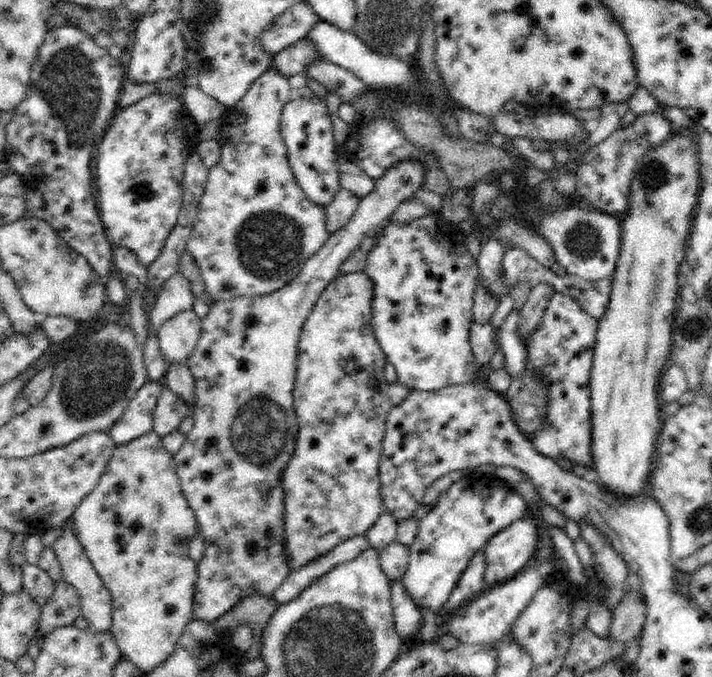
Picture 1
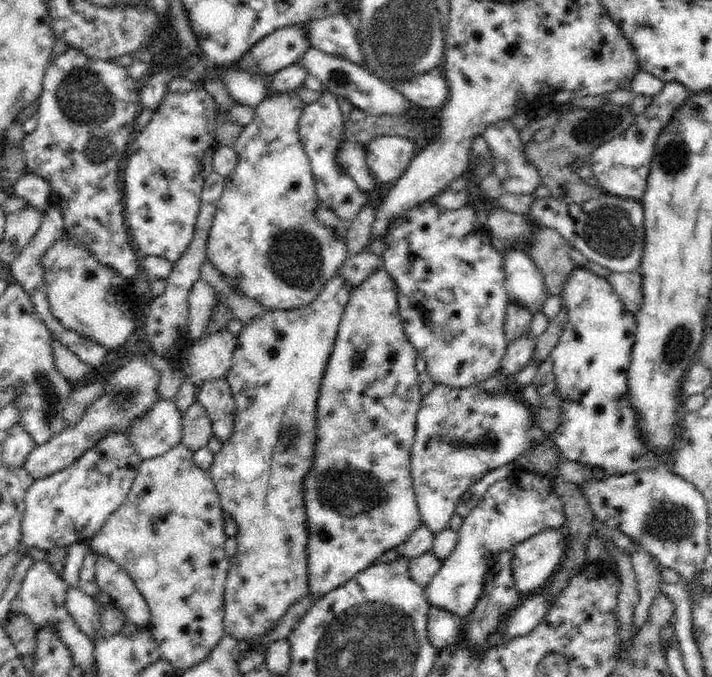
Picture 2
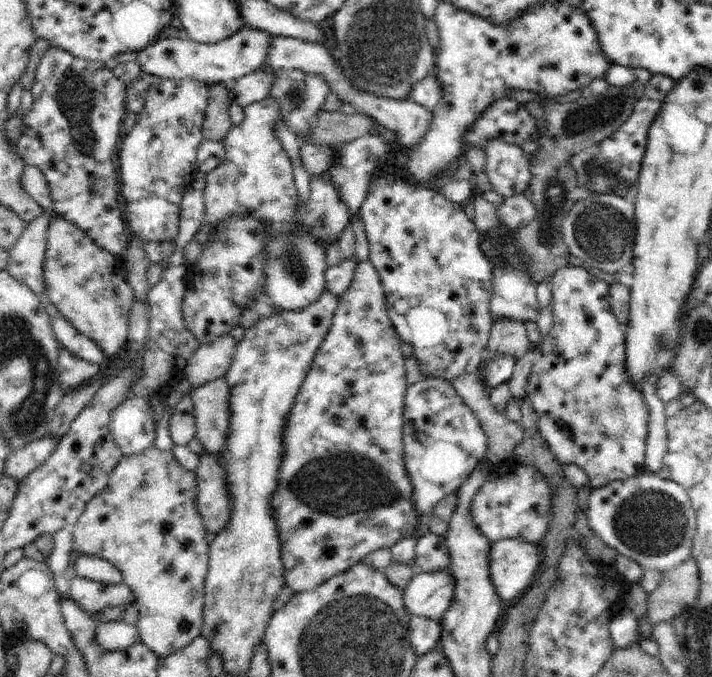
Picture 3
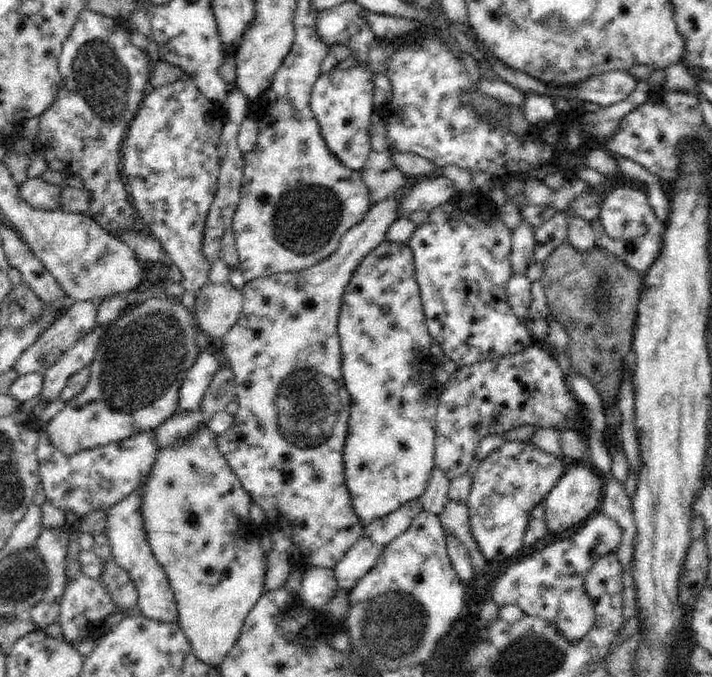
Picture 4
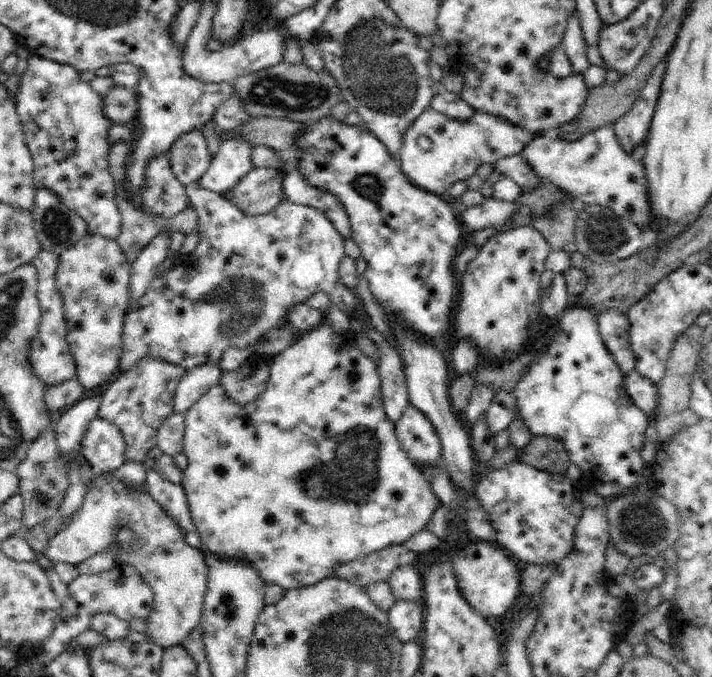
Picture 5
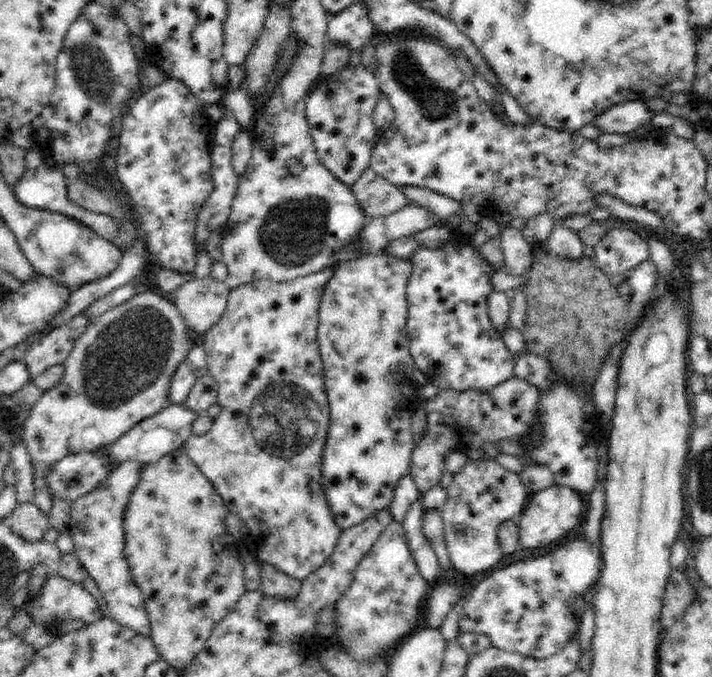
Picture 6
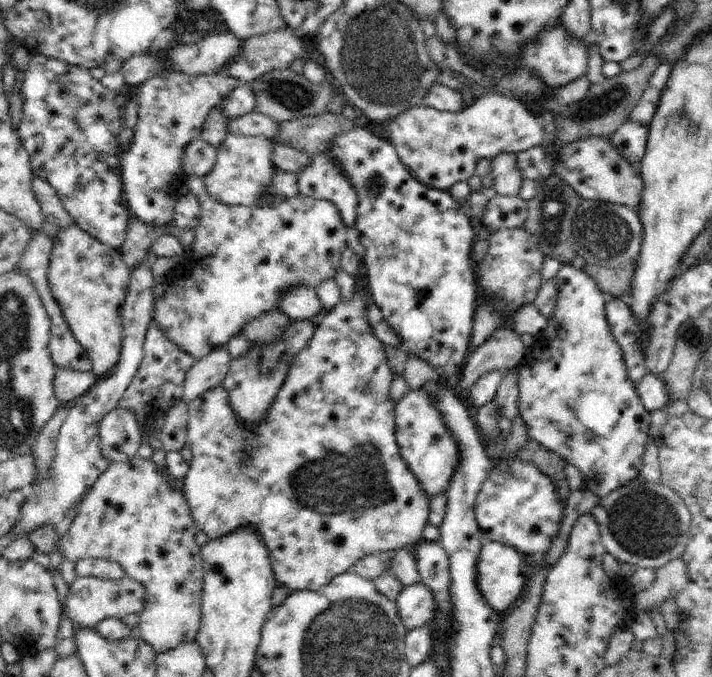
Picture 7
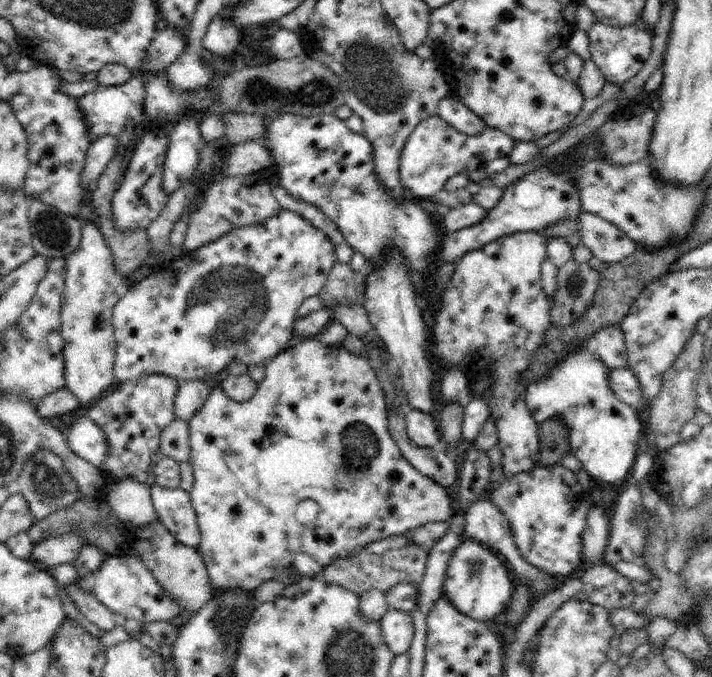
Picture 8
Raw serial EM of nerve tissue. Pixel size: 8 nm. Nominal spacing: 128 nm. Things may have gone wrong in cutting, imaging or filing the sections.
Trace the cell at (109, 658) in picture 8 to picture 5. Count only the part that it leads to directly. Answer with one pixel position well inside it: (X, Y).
(126, 675)

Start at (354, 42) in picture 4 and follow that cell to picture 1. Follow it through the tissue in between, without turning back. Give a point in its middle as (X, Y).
(296, 60)

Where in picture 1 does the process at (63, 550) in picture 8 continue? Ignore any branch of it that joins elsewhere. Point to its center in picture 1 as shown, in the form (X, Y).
(137, 526)

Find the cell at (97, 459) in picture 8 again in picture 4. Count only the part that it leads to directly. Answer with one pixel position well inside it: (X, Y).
(193, 392)

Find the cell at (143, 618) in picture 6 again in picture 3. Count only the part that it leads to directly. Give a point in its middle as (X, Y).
(93, 568)

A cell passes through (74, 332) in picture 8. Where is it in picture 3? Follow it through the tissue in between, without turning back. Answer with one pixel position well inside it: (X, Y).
(87, 285)

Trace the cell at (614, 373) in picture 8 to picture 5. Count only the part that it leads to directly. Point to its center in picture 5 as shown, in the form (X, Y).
(644, 395)

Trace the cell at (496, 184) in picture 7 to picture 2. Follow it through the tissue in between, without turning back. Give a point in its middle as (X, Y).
(519, 177)

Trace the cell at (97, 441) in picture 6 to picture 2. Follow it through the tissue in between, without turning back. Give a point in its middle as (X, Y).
(129, 395)

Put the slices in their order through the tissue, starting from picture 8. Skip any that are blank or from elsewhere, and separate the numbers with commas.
8, 5, 7, 3, 2, 1, 4, 6

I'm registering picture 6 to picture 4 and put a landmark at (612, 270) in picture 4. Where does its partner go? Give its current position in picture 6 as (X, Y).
(596, 301)

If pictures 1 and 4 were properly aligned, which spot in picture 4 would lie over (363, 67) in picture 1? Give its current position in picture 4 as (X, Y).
(388, 40)

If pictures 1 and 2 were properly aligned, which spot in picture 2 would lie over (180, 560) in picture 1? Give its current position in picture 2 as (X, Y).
(218, 568)

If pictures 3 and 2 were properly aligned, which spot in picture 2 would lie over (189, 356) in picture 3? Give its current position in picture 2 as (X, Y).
(200, 364)

